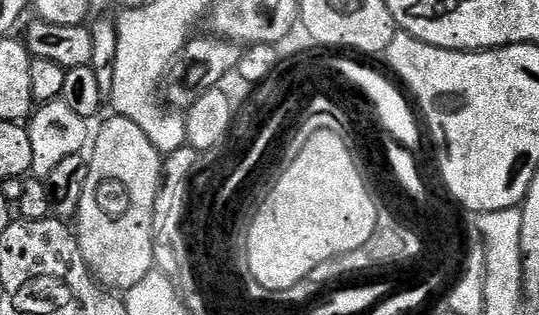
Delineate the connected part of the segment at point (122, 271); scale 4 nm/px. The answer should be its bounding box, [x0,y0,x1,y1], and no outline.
[74,114,161,293]

